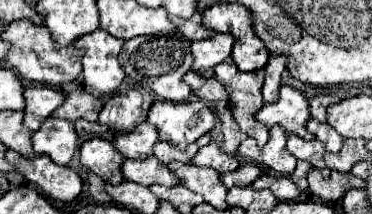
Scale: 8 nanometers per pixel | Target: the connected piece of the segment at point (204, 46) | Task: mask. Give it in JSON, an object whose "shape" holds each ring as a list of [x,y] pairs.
{"shape":[[[215,33],[211,39],[205,41],[195,41],[191,45],[191,53],[195,55],[191,69],[205,77],[213,77],[213,67],[231,57],[231,47],[233,37],[225,33]]]}

